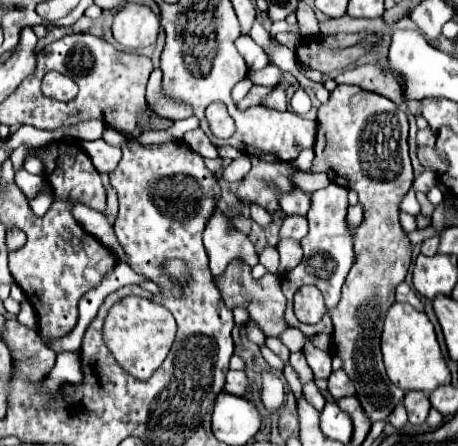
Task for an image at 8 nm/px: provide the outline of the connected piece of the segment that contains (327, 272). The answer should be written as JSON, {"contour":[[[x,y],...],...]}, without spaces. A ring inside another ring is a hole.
{"contour":[[[330,183],[327,187],[320,189],[320,191],[314,191],[312,193],[312,207],[306,215],[308,223],[310,223],[310,233],[300,241],[302,243],[302,249],[304,249],[304,259],[302,263],[288,271],[284,277],[282,277],[282,291],[288,299],[288,307],[286,307],[286,323],[290,327],[298,327],[304,335],[306,335],[307,342],[303,347],[303,353],[305,355],[310,369],[314,371],[314,377],[328,377],[332,373],[332,357],[330,352],[317,350],[314,346],[311,346],[312,350],[308,350],[310,344],[309,339],[316,333],[332,333],[332,319],[330,319],[330,313],[324,315],[324,319],[316,325],[306,325],[306,323],[300,323],[296,317],[294,317],[294,311],[292,311],[292,297],[296,293],[296,289],[300,289],[302,285],[308,285],[308,283],[314,283],[322,295],[324,295],[324,301],[326,301],[326,309],[334,309],[340,301],[340,289],[344,285],[344,279],[348,275],[348,271],[352,269],[354,265],[354,231],[352,227],[348,225],[346,221],[346,209],[348,209],[348,189],[336,185],[336,183]]]}

